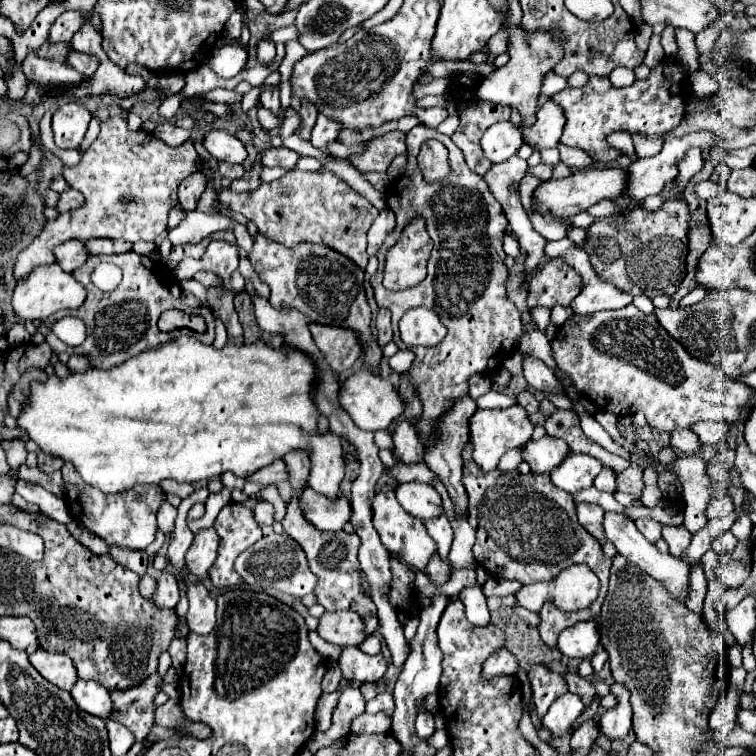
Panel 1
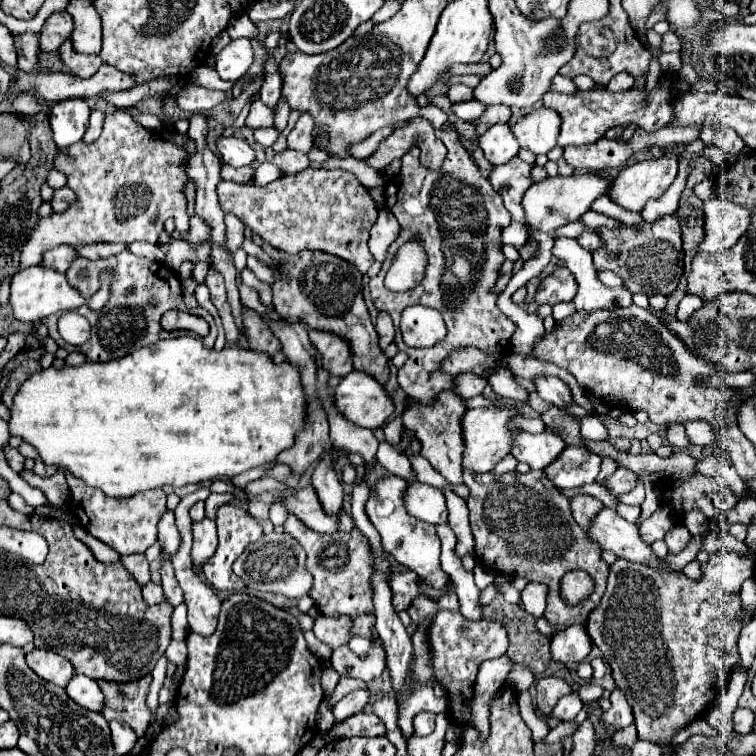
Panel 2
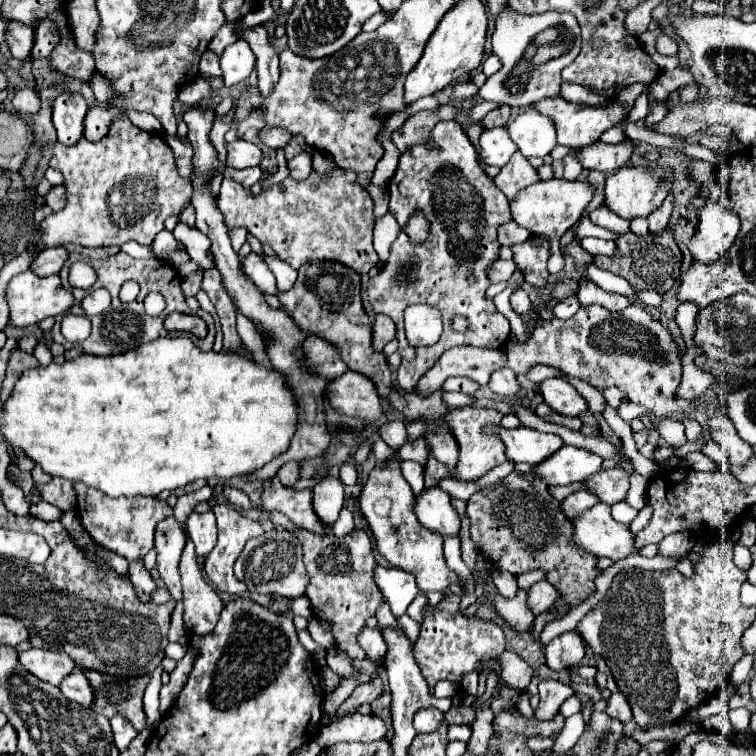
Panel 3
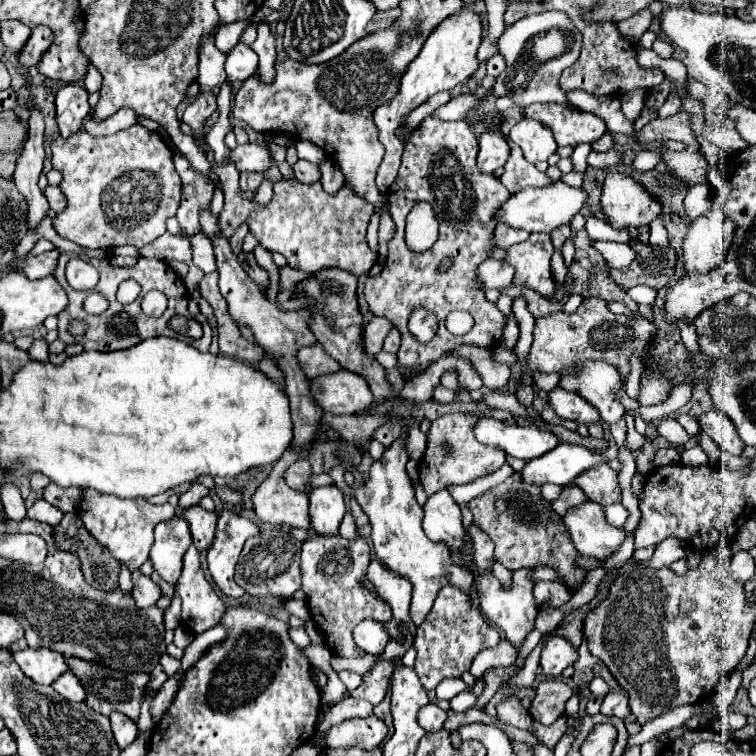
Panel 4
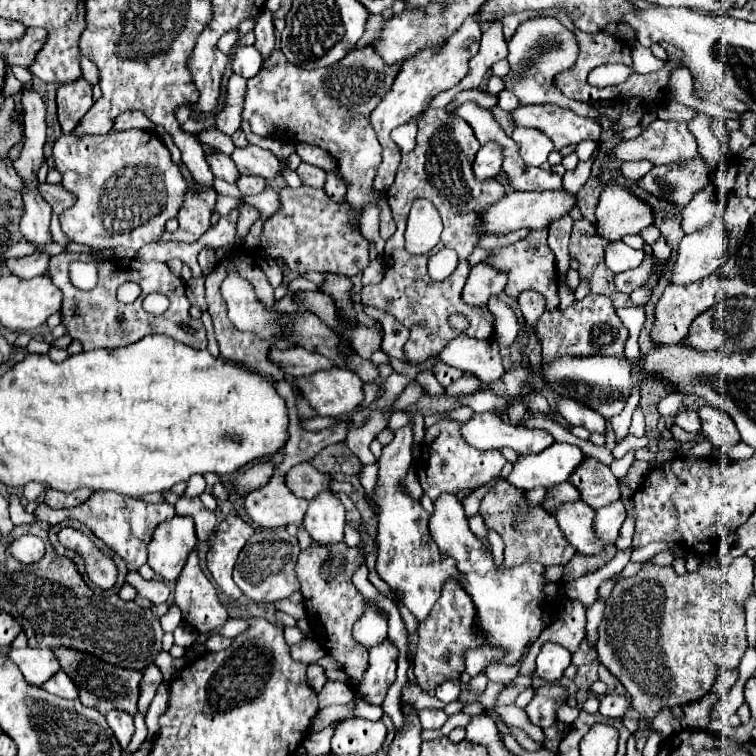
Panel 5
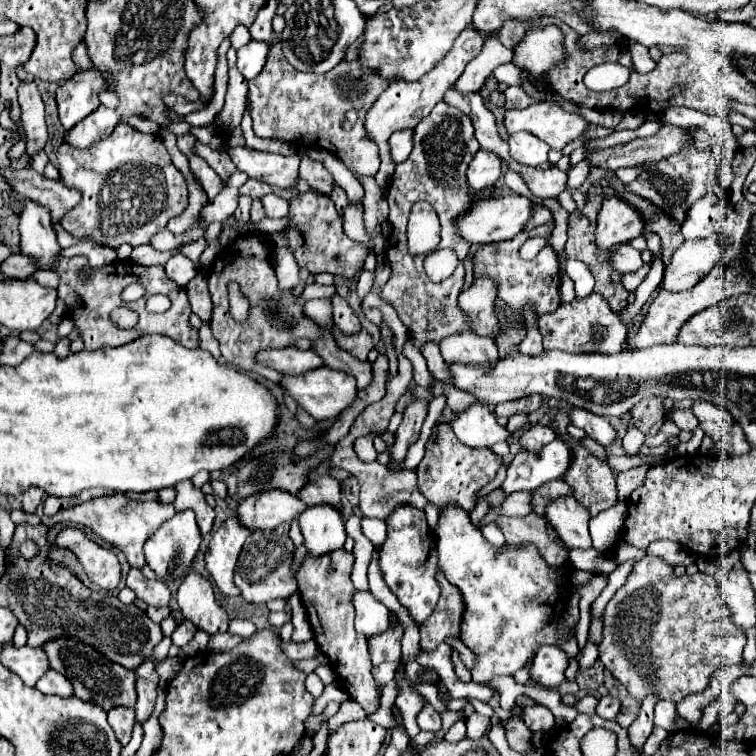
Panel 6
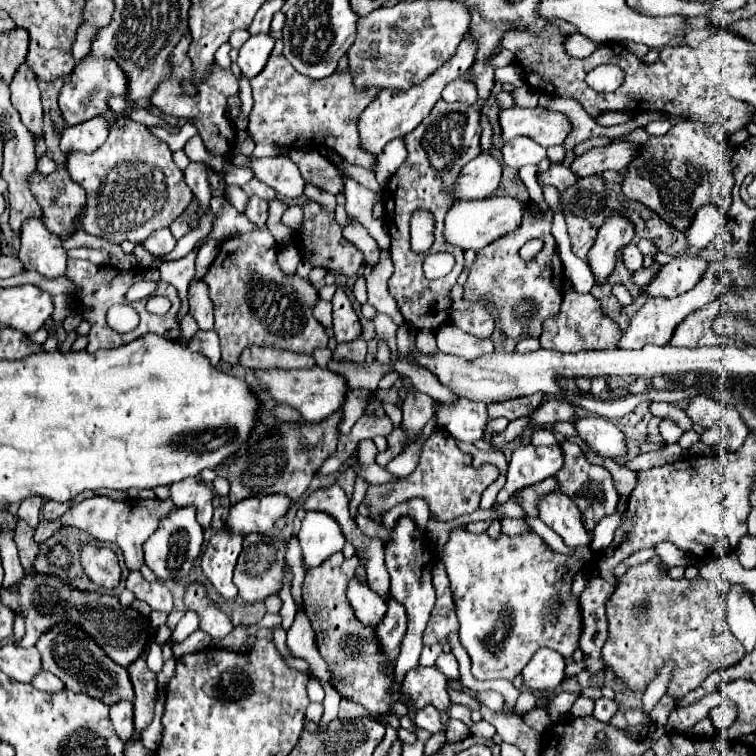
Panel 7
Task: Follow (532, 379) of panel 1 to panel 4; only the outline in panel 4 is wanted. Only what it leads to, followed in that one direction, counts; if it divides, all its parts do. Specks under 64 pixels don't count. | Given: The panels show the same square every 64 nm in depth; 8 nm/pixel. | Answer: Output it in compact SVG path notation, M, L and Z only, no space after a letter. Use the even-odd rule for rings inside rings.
M560 384L554 390L548 390L548 404L560 418L574 420L578 424L596 422L600 418L596 408L592 408L592 404L588 404L580 394L564 390Z

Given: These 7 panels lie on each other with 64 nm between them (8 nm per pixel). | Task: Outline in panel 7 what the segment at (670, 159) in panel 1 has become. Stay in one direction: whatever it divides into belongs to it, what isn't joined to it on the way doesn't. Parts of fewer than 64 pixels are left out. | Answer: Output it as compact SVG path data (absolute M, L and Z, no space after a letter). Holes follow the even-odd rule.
M616 210L604 220L604 224L598 230L596 242L588 252L588 264L596 280L604 282L604 278L614 270L618 250L624 248L634 238L634 234L634 224Z

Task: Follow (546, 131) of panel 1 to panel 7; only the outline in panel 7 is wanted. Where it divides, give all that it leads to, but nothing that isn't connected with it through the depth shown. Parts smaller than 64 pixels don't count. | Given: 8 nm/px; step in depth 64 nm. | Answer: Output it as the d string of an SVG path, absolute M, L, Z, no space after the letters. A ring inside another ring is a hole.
M516 136L502 146L502 158L512 168L522 168L526 164L540 164L546 158L546 148L528 136Z

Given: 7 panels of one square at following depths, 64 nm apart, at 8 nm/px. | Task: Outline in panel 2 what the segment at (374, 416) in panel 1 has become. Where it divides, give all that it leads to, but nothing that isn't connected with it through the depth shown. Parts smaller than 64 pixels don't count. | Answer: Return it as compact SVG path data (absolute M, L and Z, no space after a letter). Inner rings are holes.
M352 370L334 390L334 400L340 412L362 428L376 430L394 414L394 400L384 386L372 376Z

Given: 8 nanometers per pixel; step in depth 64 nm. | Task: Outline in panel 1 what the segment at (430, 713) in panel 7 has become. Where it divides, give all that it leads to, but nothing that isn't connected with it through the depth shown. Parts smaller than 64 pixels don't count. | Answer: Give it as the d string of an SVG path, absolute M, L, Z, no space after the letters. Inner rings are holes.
M420 712L416 718L416 734L426 740L434 734L434 716L428 712Z

